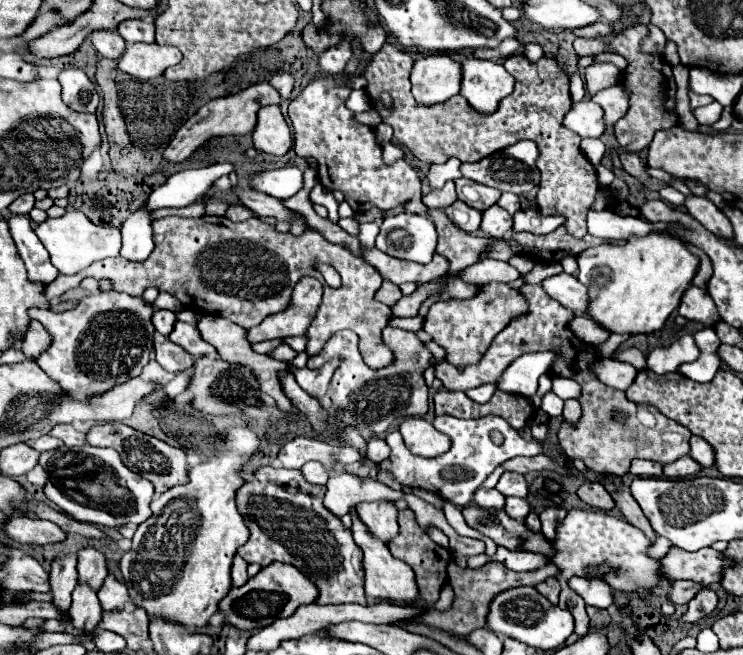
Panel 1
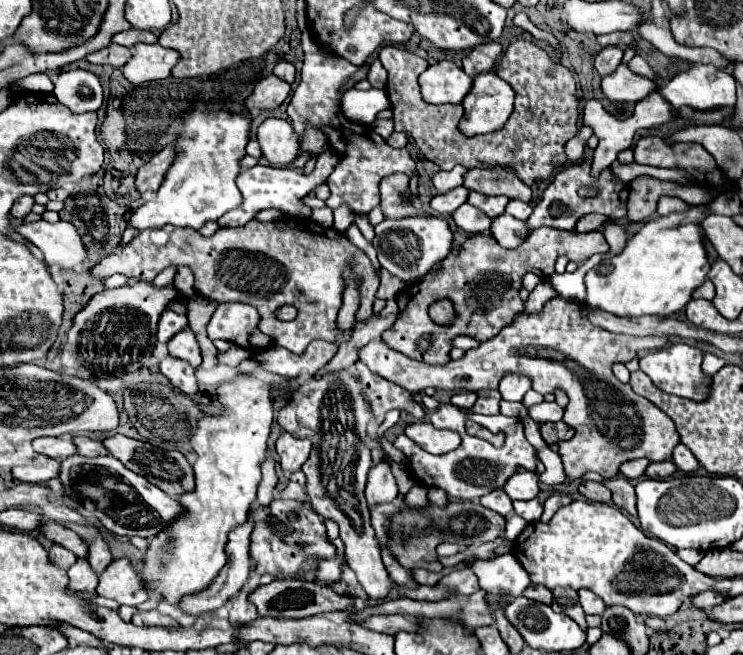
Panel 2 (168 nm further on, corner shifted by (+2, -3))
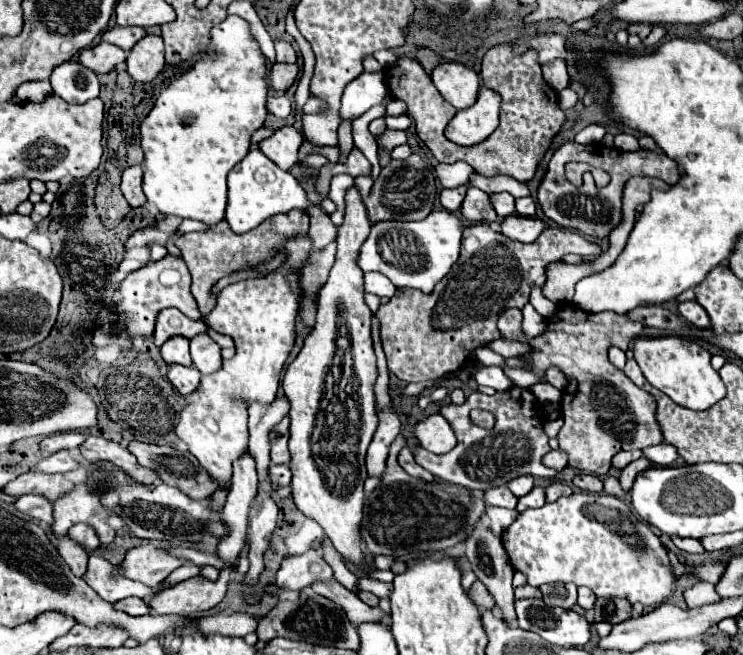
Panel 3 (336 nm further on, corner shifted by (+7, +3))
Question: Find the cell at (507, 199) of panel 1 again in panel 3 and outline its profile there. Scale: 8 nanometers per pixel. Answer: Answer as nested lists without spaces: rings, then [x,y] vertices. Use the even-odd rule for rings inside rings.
[[[525,197],[525,199],[517,199],[515,201],[515,211],[523,217],[533,217],[535,215],[535,203],[531,197]]]

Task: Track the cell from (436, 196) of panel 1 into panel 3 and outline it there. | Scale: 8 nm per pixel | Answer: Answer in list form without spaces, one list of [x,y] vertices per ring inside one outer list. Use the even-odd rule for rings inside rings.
[[[459,185],[459,187],[453,187],[453,189],[443,189],[441,195],[439,195],[439,201],[447,211],[457,211],[461,207],[465,191],[467,191],[465,185]]]

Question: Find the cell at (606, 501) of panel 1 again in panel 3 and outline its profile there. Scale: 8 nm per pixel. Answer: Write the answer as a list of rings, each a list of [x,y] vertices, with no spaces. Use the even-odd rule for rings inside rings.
[[[579,473],[573,477],[573,483],[583,489],[583,491],[589,491],[589,493],[601,493],[603,491],[603,481],[597,477],[597,475],[585,475],[585,473]]]

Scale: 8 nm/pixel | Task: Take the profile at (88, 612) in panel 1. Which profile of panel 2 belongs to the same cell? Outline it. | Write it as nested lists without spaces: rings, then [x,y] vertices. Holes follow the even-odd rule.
[[[78,559],[70,569],[68,569],[68,577],[70,577],[70,587],[76,591],[96,591],[98,585],[98,575],[92,571],[88,559]]]

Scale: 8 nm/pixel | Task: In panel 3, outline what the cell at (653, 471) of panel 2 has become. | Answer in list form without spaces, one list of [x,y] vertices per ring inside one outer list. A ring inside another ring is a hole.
[[[641,457],[641,459],[633,461],[629,467],[625,467],[625,469],[621,471],[621,477],[619,477],[621,487],[623,487],[625,491],[629,491],[631,485],[633,485],[633,481],[635,481],[635,477],[637,477],[641,471],[649,469],[649,467],[653,467],[653,463],[651,463],[647,457]]]

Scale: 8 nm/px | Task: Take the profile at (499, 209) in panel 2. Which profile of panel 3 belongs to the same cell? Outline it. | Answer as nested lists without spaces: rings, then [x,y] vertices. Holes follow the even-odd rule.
[[[493,193],[493,195],[489,195],[489,199],[491,199],[493,209],[497,211],[499,217],[507,217],[507,215],[515,213],[515,209],[513,209],[515,199],[509,193]]]

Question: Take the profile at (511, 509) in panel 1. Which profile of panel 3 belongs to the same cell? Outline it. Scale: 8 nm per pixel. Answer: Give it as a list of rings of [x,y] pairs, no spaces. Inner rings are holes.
[[[533,487],[527,495],[519,497],[517,511],[523,513],[523,511],[527,511],[527,509],[531,509],[531,507],[541,507],[541,505],[545,505],[545,489]]]

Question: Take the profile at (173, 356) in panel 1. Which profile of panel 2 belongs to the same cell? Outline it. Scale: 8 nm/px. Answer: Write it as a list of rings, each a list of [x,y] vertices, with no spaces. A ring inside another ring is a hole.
[[[166,357],[160,363],[160,371],[170,379],[170,383],[174,387],[178,387],[182,393],[186,395],[194,395],[198,393],[198,381],[194,375],[194,369],[182,361],[182,359],[174,359],[174,357]]]

